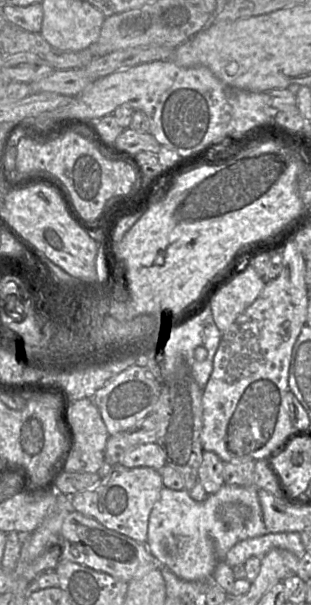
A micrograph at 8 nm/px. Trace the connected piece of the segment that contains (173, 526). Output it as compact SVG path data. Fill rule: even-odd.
M223 484L214 494L210 494L202 502L191 498L188 490L175 491L163 487L159 499L153 505L149 516L147 546L155 561L162 567L169 569L175 576L185 581L209 582L217 564L217 560L223 560L226 553L237 543L262 535L270 534L266 530L262 520L262 511L259 504L258 488L255 485L237 486ZM225 503L241 503L250 509L250 518L242 526L236 529L228 528L218 517L218 508Z

